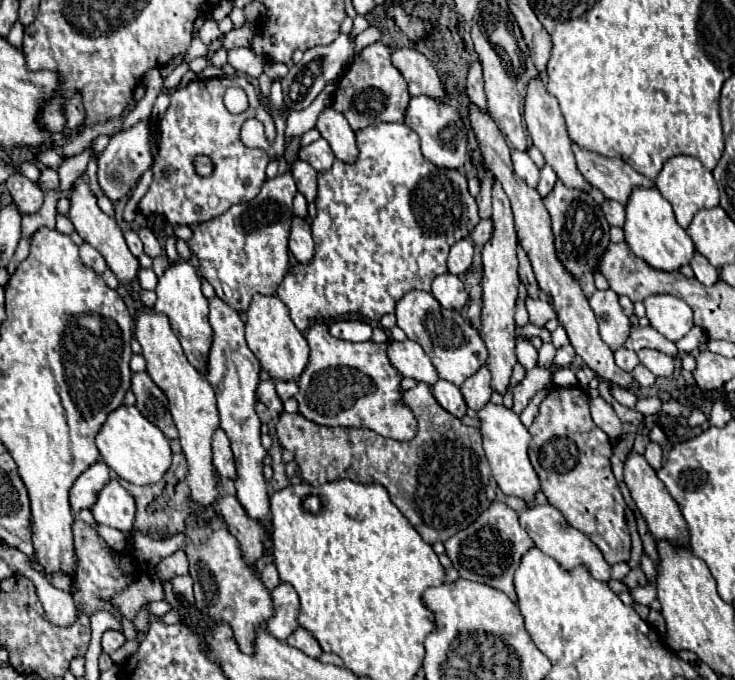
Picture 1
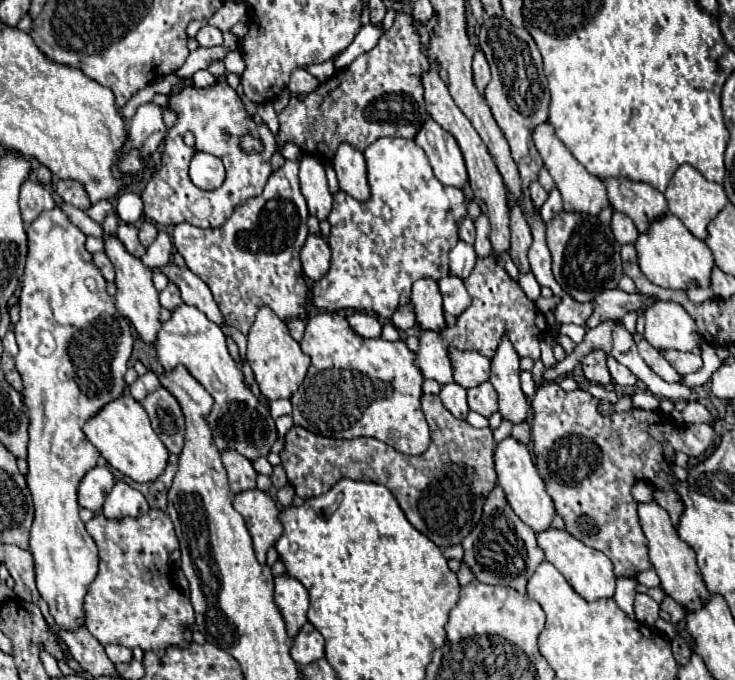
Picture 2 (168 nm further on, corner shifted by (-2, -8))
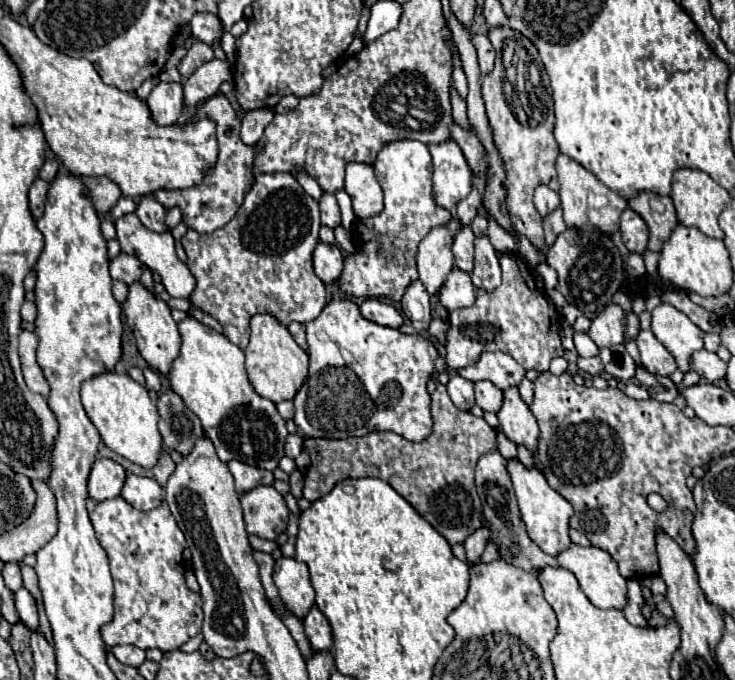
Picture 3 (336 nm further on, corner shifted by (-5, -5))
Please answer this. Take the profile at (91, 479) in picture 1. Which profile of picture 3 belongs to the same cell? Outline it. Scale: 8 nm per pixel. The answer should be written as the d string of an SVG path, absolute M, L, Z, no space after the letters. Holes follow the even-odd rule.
M106 458L96 460L88 478L88 496L96 502L116 498L122 490L124 480L126 480L126 472L120 464Z

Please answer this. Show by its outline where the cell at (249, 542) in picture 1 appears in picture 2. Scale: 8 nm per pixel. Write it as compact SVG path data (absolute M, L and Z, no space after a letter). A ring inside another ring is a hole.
M249 489L235 495L233 507L243 515L247 523L247 529L253 537L253 549L255 549L257 561L265 565L267 549L273 547L283 533L275 499L265 491Z

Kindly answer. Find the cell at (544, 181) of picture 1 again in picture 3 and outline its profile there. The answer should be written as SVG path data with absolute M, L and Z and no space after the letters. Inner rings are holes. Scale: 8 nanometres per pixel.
M558 206L554 212L550 212L546 218L544 218L544 232L546 232L546 244L554 244L556 236L560 232L566 230L566 224L564 224L564 218L562 218L562 208Z

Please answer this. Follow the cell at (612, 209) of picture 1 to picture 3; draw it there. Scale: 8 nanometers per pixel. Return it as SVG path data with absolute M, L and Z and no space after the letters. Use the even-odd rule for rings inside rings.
M626 208L620 216L620 232L622 232L622 240L626 244L626 248L630 252L638 252L642 254L646 250L648 244L648 228L646 222L630 208Z

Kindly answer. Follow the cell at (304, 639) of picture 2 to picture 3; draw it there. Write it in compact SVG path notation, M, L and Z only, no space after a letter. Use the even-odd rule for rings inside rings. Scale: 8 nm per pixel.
M312 608L306 614L306 618L302 620L302 624L304 624L304 630L306 630L306 636L308 636L308 642L310 642L312 650L328 652L332 648L330 624L328 624L326 616L318 608Z

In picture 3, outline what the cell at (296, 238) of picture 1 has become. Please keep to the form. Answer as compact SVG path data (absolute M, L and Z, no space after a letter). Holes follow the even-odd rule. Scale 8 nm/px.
M320 242L314 250L314 272L316 276L326 282L326 284L332 284L340 272L342 272L342 250L336 246L336 244L324 244Z

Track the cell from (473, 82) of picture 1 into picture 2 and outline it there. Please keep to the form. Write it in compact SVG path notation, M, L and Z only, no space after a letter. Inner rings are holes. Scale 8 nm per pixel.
M481 49L475 51L475 59L473 59L473 77L475 77L475 85L479 89L479 93L487 87L489 79L491 79L491 71L489 71L489 63L483 55Z

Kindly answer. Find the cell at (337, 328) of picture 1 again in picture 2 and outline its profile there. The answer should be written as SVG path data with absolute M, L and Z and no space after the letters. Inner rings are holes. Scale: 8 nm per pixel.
M353 313L353 315L349 315L349 323L351 323L351 327L359 333L359 335L363 335L363 337L367 337L367 339L375 339L375 337L381 337L381 321L377 319L377 317L373 317L373 315L367 315L367 313Z

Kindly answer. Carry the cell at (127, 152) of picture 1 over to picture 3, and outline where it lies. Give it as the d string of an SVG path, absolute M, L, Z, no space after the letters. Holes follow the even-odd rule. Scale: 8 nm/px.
M160 82L150 92L146 104L158 124L174 124L184 108L182 86L176 82Z

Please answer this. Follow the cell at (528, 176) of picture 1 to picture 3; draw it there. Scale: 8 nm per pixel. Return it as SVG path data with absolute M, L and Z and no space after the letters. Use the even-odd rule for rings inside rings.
M542 184L542 186L538 186L536 192L534 192L534 206L536 206L536 210L538 210L542 216L546 216L546 214L550 214L556 206L560 206L560 198L558 198L558 194L556 194L554 190L550 190L546 184Z

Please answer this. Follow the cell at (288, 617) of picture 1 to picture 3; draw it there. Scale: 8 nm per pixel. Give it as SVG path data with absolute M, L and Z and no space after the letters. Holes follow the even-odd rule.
M278 558L272 578L284 606L302 620L314 606L314 588L310 584L308 566L294 558Z

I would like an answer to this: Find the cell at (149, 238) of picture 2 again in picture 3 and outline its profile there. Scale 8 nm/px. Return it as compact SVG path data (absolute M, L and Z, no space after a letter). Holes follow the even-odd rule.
M144 196L144 198L138 202L136 216L138 216L140 222L142 222L148 230L152 230L152 232L164 232L164 230L166 230L166 226L164 226L166 210L164 210L152 196Z

